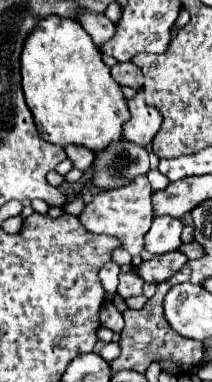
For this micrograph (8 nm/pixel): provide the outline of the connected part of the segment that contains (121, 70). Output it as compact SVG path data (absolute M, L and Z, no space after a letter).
M118 63L116 67L112 67L112 77L120 85L128 85L134 91L142 89L142 71L134 63Z

